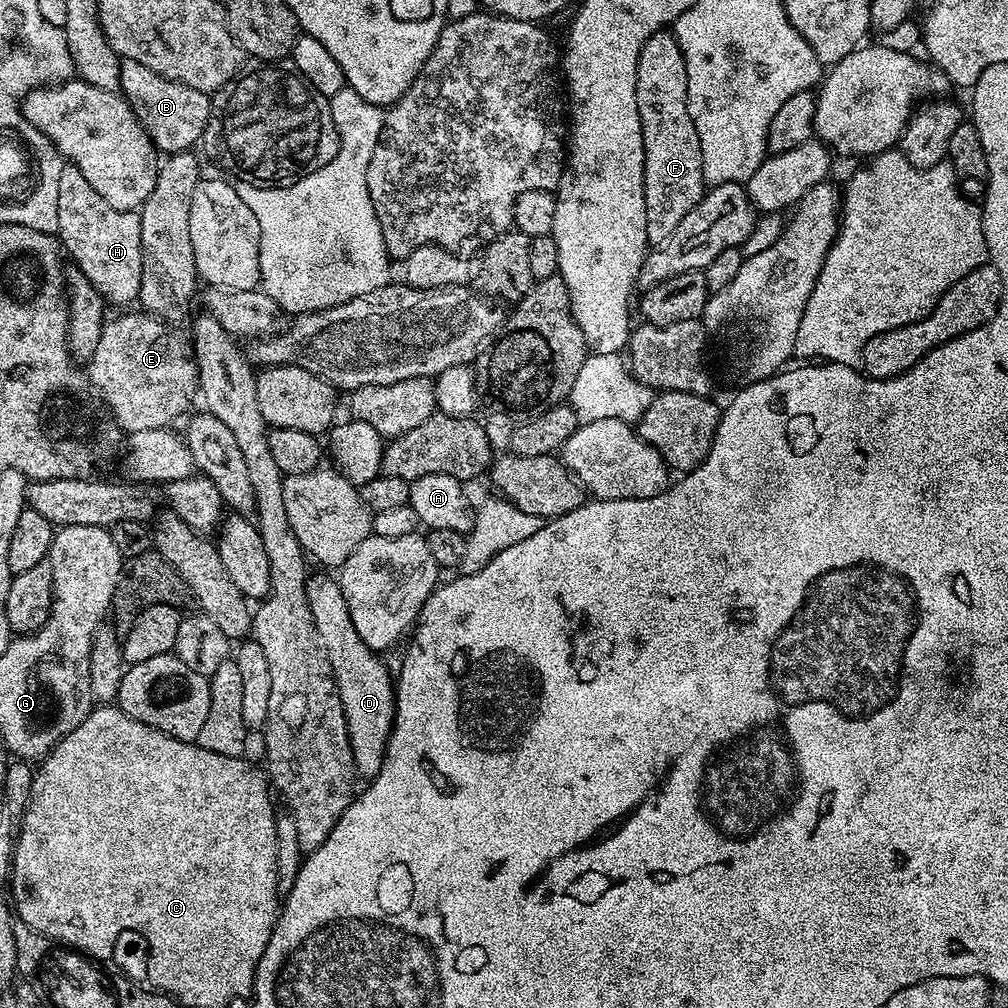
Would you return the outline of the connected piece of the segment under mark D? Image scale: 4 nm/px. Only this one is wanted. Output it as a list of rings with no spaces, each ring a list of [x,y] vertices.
[[[316,571],[309,575],[306,582],[306,602],[310,606],[322,650],[326,650],[330,658],[336,689],[342,698],[356,771],[361,777],[371,778],[379,774],[388,755],[388,739],[392,733],[392,720],[396,716],[394,676],[388,673],[387,666],[380,661],[381,657],[366,646],[362,638],[358,638],[358,630],[354,630],[339,579],[332,577],[331,580],[327,571]]]

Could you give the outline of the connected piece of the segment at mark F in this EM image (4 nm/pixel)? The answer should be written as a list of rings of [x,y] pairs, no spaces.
[[[658,31],[646,42],[638,58],[636,93],[644,143],[646,234],[649,245],[655,246],[678,230],[678,222],[698,206],[706,191],[702,146],[686,98],[686,62],[671,31]]]

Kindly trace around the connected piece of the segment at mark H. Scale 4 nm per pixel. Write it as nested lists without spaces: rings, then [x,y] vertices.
[[[65,163],[58,182],[58,239],[63,251],[72,255],[78,270],[96,287],[98,294],[109,305],[128,304],[137,299],[142,282],[142,226],[139,211],[114,210],[90,182],[82,176],[78,166]]]

